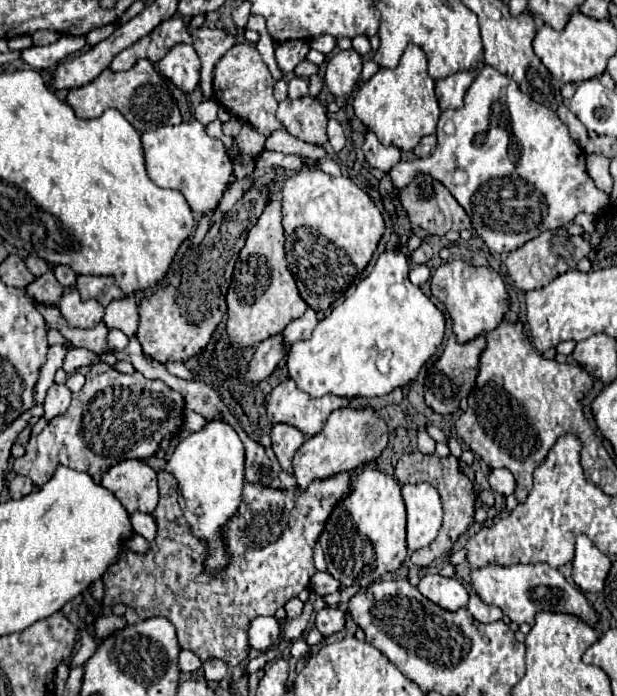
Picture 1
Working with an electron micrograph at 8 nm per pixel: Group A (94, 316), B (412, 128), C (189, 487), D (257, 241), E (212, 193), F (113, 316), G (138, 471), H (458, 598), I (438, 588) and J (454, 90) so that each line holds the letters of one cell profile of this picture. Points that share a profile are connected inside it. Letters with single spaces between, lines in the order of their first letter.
A
B
C
D
E
F
G
H I
J

